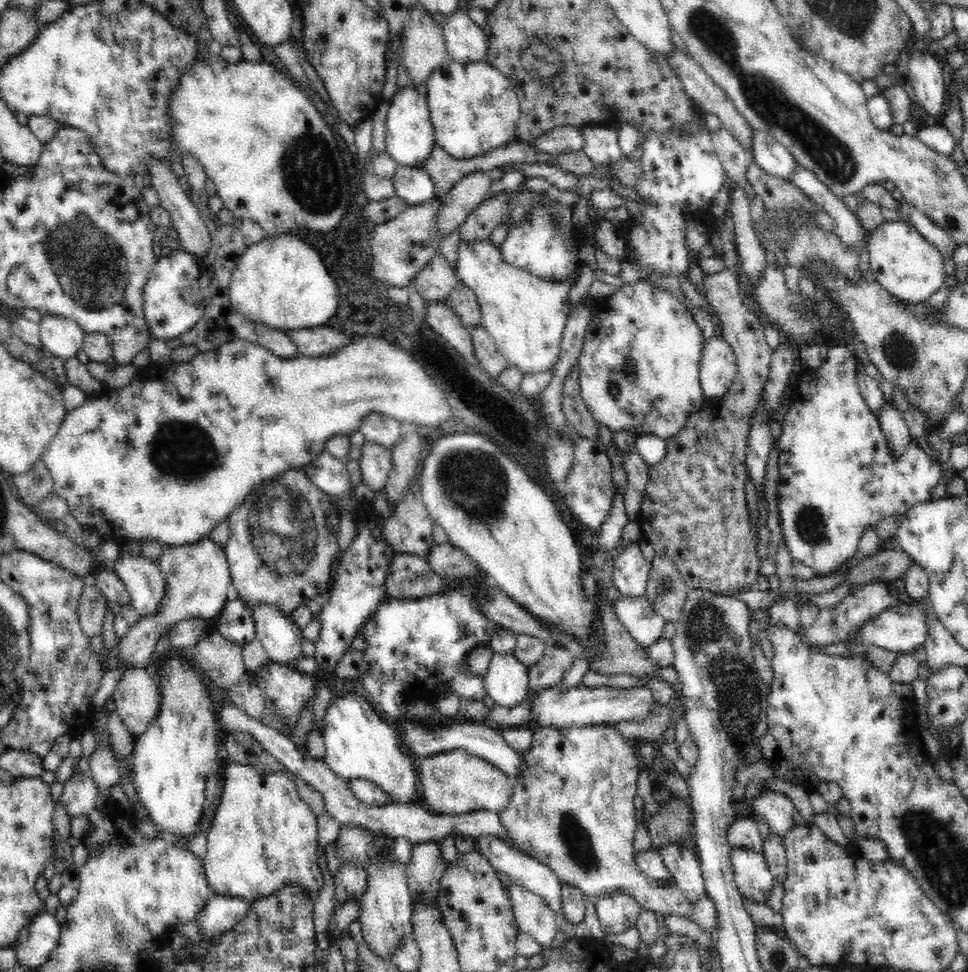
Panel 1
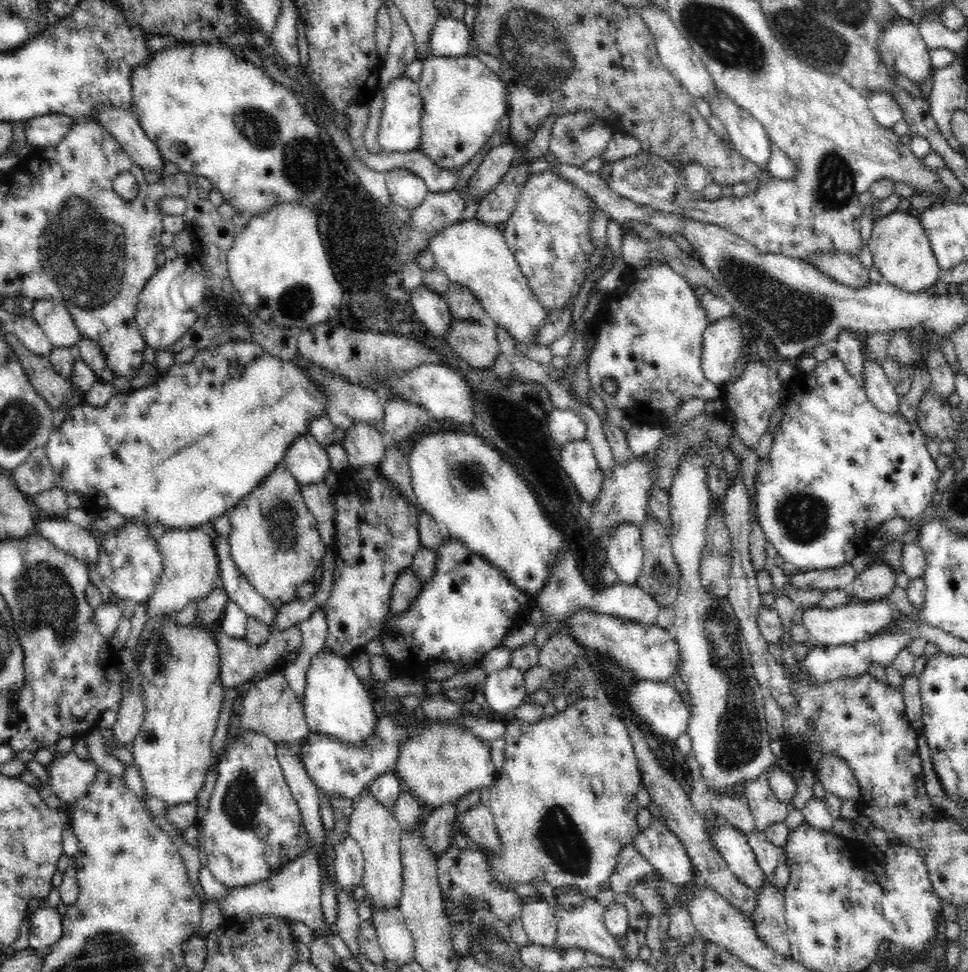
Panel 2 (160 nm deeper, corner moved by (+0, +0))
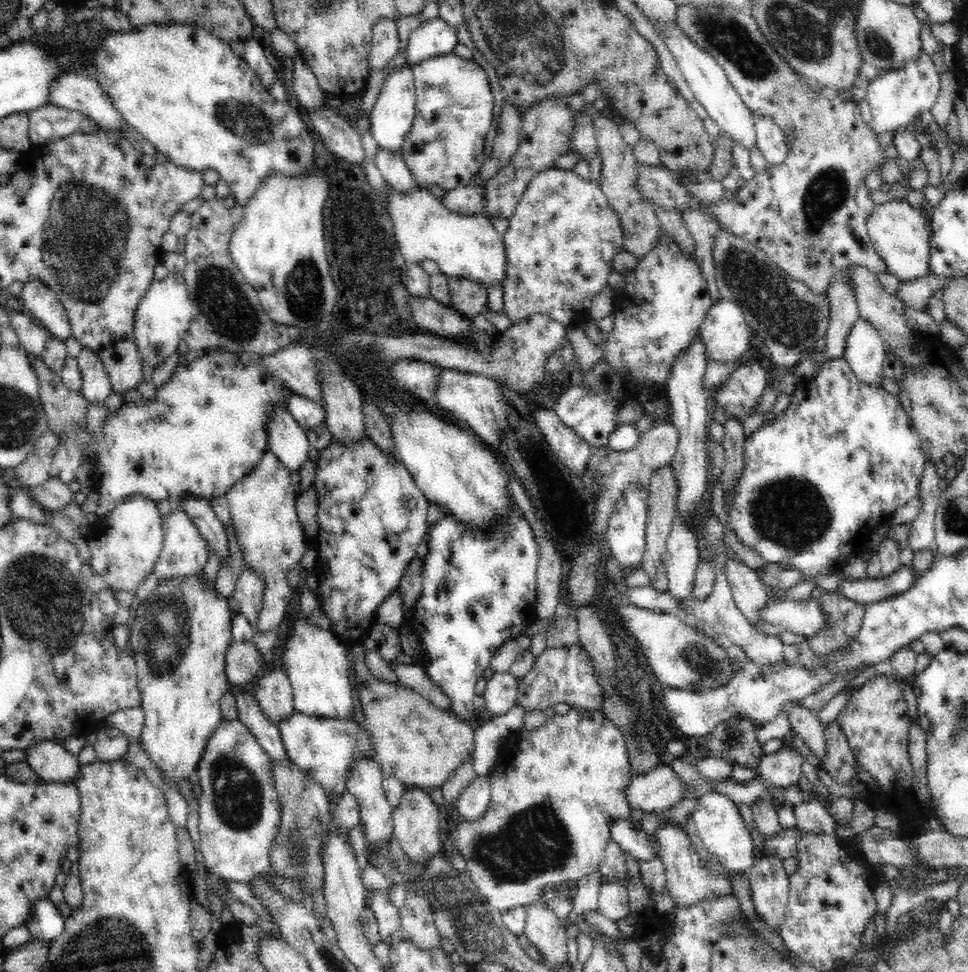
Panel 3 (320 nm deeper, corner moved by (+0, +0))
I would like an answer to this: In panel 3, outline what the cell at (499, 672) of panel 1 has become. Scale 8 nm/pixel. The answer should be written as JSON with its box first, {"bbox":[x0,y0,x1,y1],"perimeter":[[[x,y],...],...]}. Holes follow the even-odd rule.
{"bbox":[483,672,519,716],"perimeter":[[[496,672],[487,681],[483,699],[485,710],[492,716],[507,714],[517,704],[519,680],[508,673]]]}

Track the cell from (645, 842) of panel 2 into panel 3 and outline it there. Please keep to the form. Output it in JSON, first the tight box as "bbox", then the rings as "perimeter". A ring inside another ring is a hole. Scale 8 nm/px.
{"bbox":[610,820,661,860],"perimeter":[[[616,820],[610,829],[611,840],[617,842],[623,851],[630,852],[636,860],[661,860],[661,848],[655,834],[651,834],[649,839],[643,829],[636,830],[632,820]]]}

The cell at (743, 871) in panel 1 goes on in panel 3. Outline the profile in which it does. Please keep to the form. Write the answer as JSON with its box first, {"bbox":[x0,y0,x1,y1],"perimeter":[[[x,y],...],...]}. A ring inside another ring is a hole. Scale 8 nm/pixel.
{"bbox":[691,791,757,874],"perimeter":[[[712,791],[697,800],[694,813],[691,814],[703,846],[733,874],[750,872],[757,861],[757,848],[752,844],[752,835],[746,828],[738,807],[727,796]]]}

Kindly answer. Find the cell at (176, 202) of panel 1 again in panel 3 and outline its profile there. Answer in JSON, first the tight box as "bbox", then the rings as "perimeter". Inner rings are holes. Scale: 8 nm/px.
{"bbox":[52,72,129,131],"perimeter":[[[68,72],[64,76],[60,76],[54,84],[52,84],[52,105],[67,108],[82,113],[88,119],[98,123],[101,130],[104,131],[120,131],[123,126],[128,128],[129,123],[122,118],[119,110],[112,104],[110,97],[102,90],[102,87],[92,77],[83,76],[78,72]]]}

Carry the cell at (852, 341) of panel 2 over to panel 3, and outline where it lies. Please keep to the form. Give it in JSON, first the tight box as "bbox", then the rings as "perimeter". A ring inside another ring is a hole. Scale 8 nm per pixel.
{"bbox":[824,272,859,359],"perimeter":[[[839,272],[834,284],[828,289],[831,294],[830,320],[825,338],[824,356],[827,359],[844,358],[846,340],[859,317],[857,299],[845,280],[845,274]]]}

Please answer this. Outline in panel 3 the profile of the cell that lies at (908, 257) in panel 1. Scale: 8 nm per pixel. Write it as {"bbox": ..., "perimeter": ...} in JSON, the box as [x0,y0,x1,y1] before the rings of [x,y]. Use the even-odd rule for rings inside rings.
{"bbox":[867,200,931,285],"perimeter":[[[890,200],[875,205],[872,215],[867,218],[867,232],[886,270],[894,274],[902,285],[912,285],[919,278],[930,274],[931,241],[928,236],[928,224],[910,202]]]}

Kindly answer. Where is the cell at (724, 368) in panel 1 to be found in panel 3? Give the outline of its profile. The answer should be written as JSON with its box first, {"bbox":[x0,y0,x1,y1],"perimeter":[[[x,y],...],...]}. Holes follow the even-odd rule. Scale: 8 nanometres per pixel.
{"bbox":[699,300,750,362],"perimeter":[[[718,300],[713,303],[699,328],[705,358],[716,362],[738,360],[750,344],[750,325],[744,311],[734,301]]]}

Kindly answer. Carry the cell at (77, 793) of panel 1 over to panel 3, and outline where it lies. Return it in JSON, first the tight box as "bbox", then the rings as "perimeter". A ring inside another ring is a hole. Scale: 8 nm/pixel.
{"bbox":[24,741,80,784],"perimeter":[[[40,741],[24,749],[24,754],[25,762],[45,782],[70,784],[80,776],[79,759],[59,741]]]}

